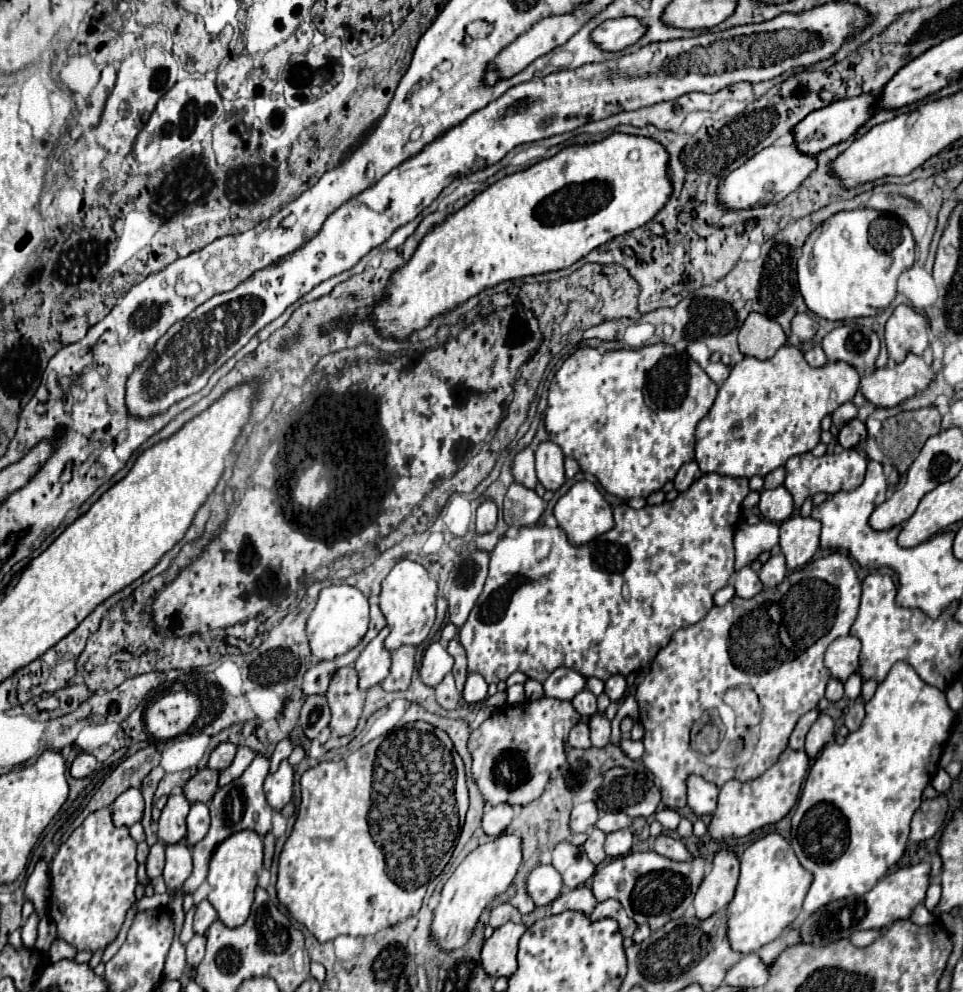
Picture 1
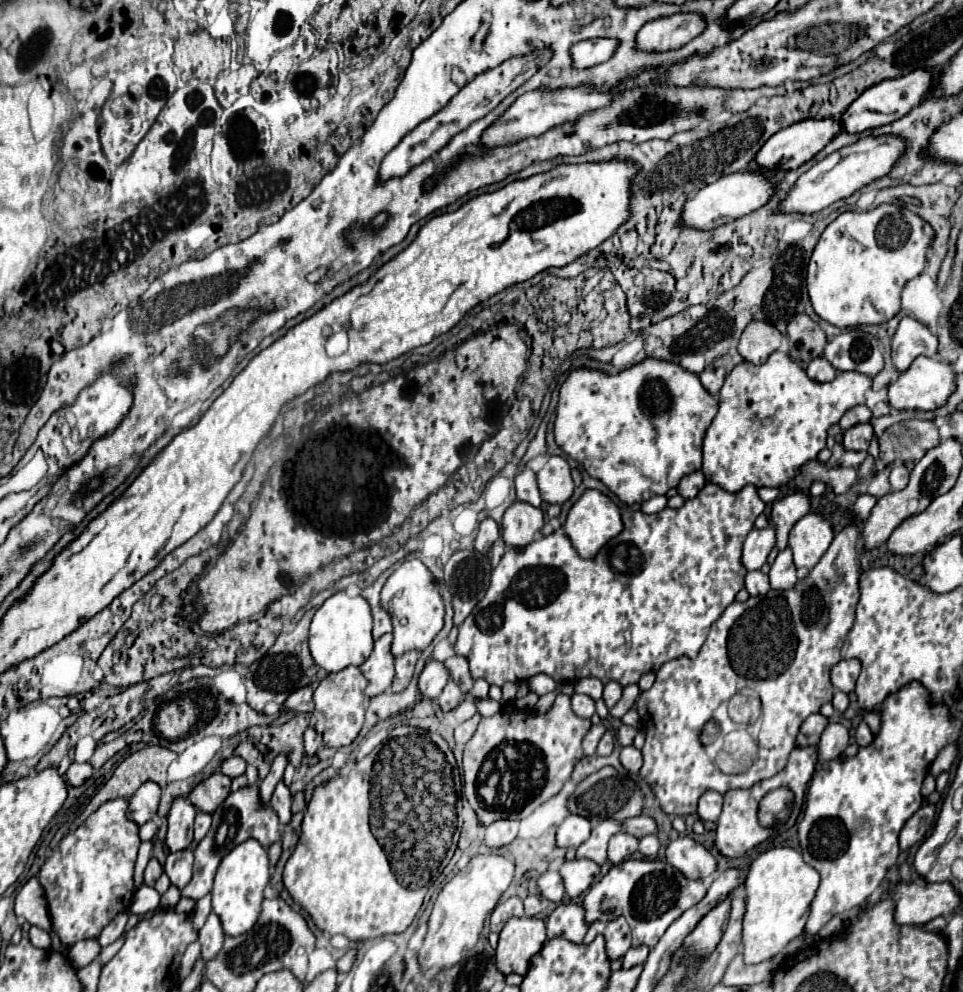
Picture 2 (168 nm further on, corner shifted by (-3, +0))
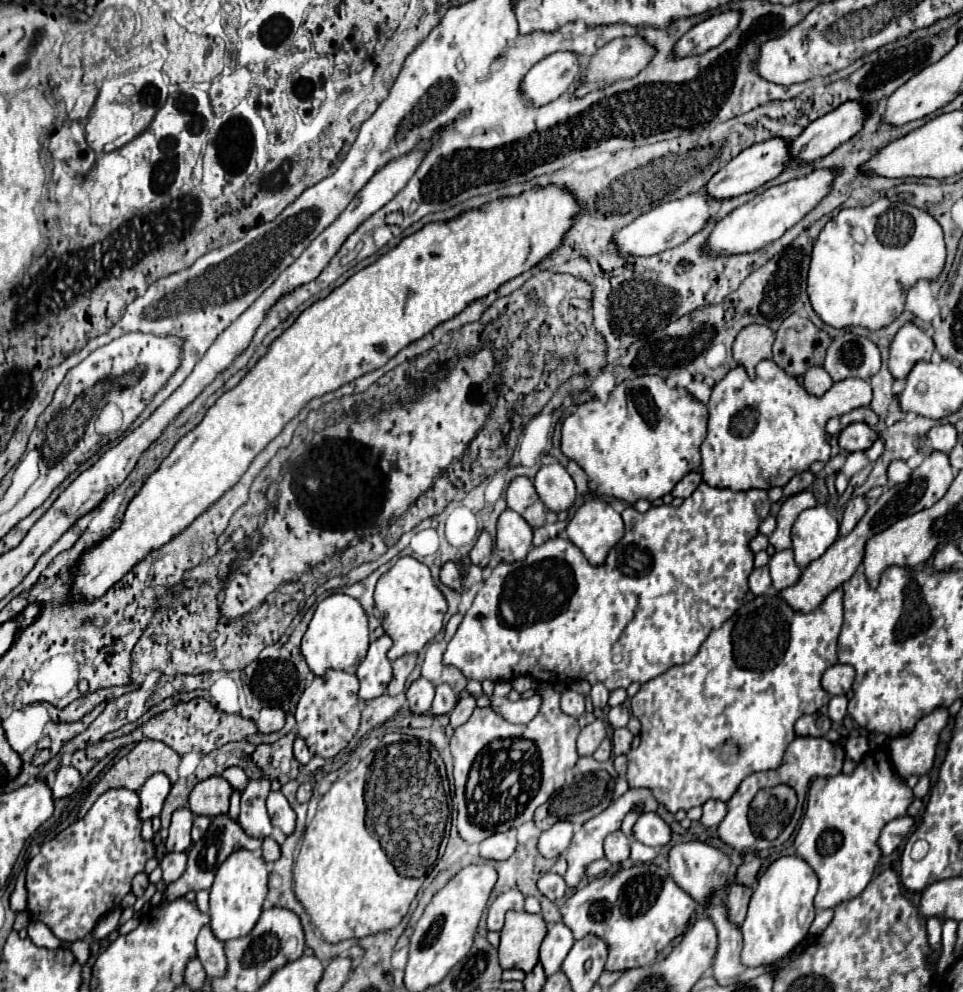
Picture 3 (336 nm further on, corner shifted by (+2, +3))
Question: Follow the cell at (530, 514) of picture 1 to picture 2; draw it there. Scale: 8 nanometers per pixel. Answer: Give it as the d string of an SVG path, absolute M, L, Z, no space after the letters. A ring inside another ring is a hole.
M516 501L504 513L502 539L506 547L522 551L526 545L534 541L534 535L542 529L542 525L544 525L544 515L540 509Z

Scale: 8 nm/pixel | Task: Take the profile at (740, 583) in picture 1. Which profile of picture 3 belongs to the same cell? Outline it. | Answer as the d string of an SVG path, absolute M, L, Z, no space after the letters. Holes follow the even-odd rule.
M763 566L763 568L755 568L749 576L749 590L759 596L759 594L765 594L769 592L771 588L771 578L769 578L769 568Z

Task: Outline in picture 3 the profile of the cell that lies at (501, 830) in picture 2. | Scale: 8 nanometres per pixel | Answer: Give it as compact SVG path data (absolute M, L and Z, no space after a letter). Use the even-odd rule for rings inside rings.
M511 828L509 832L497 832L489 836L489 840L483 840L479 844L479 854L485 860L505 860L515 852L515 846L515 830Z

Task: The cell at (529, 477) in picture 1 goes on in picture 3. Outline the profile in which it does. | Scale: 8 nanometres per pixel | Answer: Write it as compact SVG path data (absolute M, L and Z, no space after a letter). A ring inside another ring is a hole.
M517 476L511 480L507 488L507 508L519 512L533 528L539 528L545 520L545 506L527 476Z

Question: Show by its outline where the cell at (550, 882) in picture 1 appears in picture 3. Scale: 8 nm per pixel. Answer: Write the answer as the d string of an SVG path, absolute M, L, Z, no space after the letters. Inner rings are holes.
M545 872L543 876L541 876L541 880L537 882L537 888L539 888L539 892L543 894L543 896L547 896L549 900L559 900L559 898L563 898L565 896L565 892L567 892L567 884L565 884L565 880L559 876L559 874L553 874L553 872Z

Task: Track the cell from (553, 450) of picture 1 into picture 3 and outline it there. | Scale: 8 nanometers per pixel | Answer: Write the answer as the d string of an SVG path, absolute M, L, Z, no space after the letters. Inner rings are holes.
M559 462L541 464L535 476L535 490L541 502L553 512L567 510L575 502L575 494L577 494L573 478Z

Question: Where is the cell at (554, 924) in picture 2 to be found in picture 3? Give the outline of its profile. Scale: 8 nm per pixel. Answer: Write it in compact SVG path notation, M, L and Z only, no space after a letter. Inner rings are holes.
M563 920L549 926L547 936L543 938L543 944L541 944L541 964L543 964L547 976L561 970L561 964L563 964L565 956L569 954L573 942L575 942L573 932L569 932L569 928L563 924Z

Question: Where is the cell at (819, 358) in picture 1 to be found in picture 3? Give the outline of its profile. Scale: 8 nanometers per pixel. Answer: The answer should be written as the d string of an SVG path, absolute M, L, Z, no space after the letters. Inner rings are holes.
M817 366L817 368L809 368L809 372L805 372L803 386L809 394L821 396L825 390L829 390L833 386L833 380L821 366Z

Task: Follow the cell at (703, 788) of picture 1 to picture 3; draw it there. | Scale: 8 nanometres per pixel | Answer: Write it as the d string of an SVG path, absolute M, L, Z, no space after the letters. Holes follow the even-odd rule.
M707 800L703 804L703 816L701 816L701 824L703 826L717 826L723 818L725 818L727 810L725 810L725 802L721 800Z

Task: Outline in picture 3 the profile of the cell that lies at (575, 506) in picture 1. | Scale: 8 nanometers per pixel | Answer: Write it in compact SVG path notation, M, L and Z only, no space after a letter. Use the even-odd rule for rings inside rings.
M595 498L577 508L565 530L589 564L603 564L607 552L623 536L623 520L611 504Z

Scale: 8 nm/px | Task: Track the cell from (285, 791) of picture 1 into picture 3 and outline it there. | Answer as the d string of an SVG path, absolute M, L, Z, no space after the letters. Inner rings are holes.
M281 792L269 794L267 810L271 816L271 824L279 826L283 830L283 834L291 834L295 830L295 812Z

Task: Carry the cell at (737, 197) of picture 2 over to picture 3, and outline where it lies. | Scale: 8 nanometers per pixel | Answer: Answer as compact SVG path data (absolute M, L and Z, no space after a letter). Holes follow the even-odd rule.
M695 192L685 198L665 202L661 206L653 208L651 212L639 216L635 222L625 226L621 232L617 232L615 242L619 244L623 254L635 254L635 256L651 256L651 254L663 252L667 248L675 248L675 246L683 244L685 240L689 240L693 234L703 230L703 226L711 218L713 202L717 202L717 200L709 200L709 196L705 196L705 192Z

